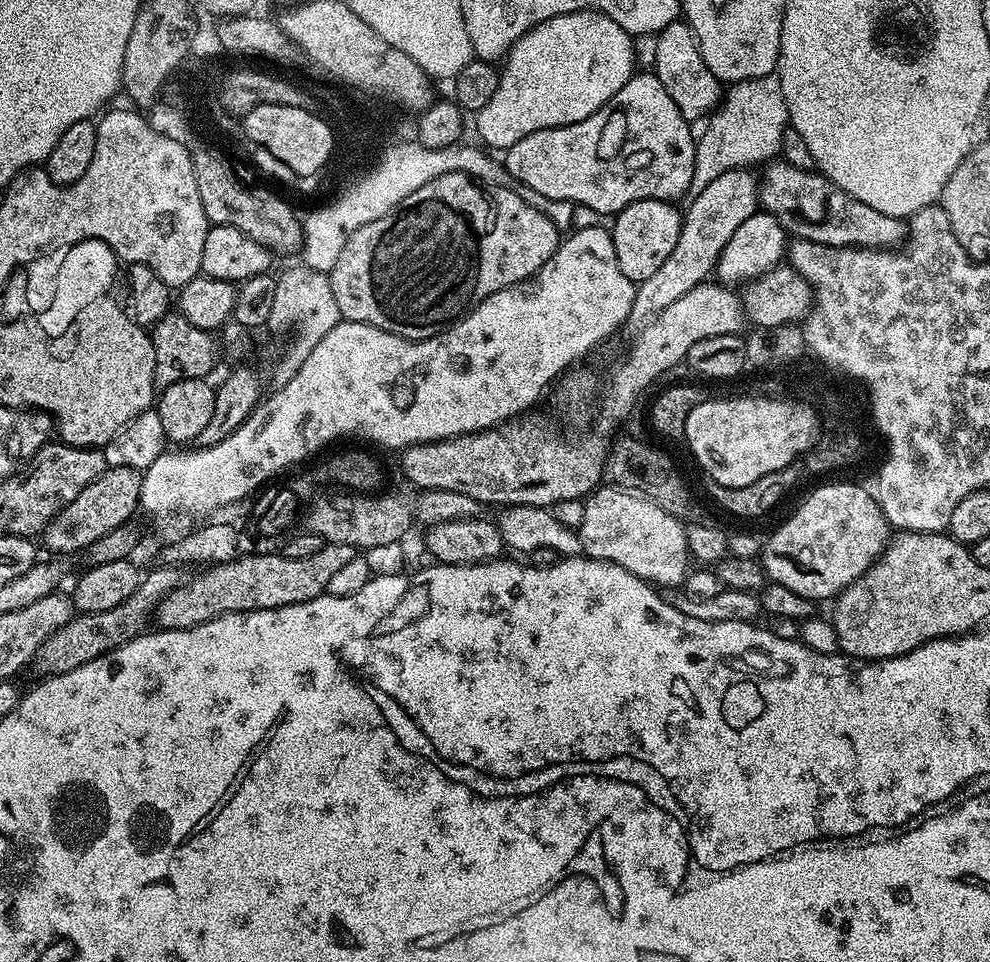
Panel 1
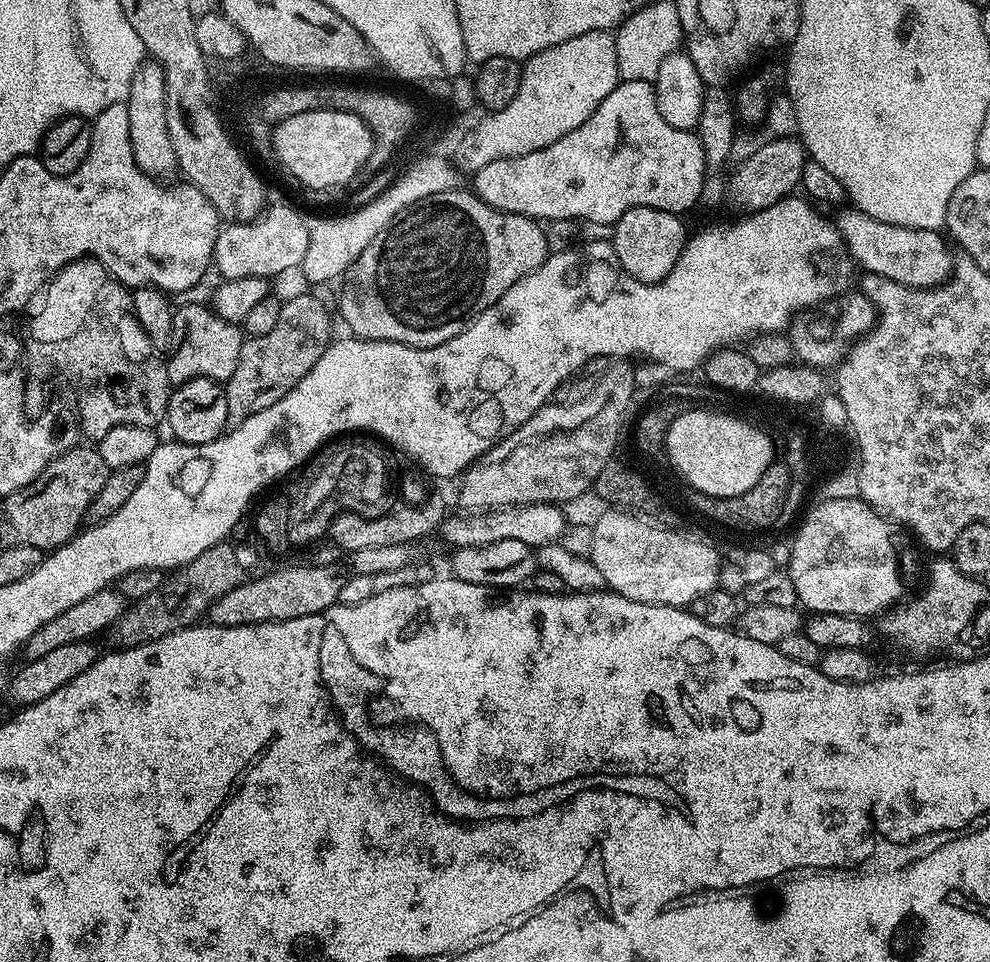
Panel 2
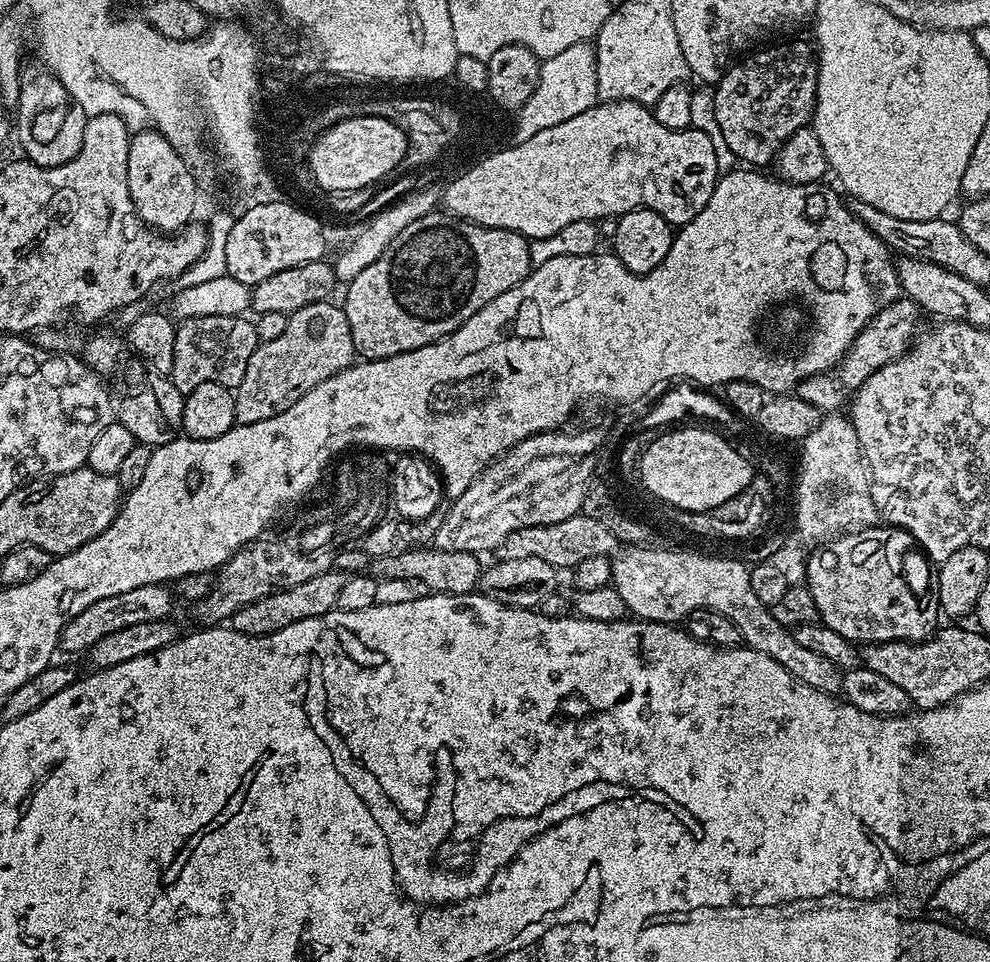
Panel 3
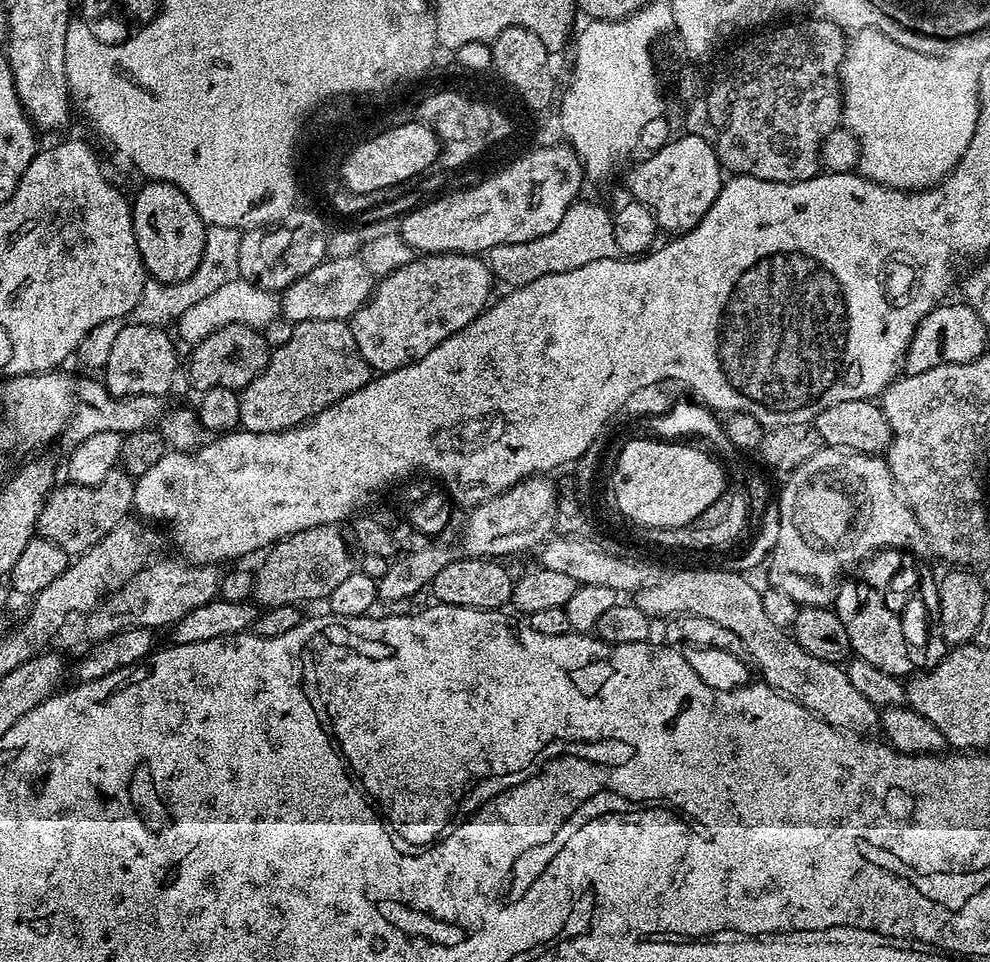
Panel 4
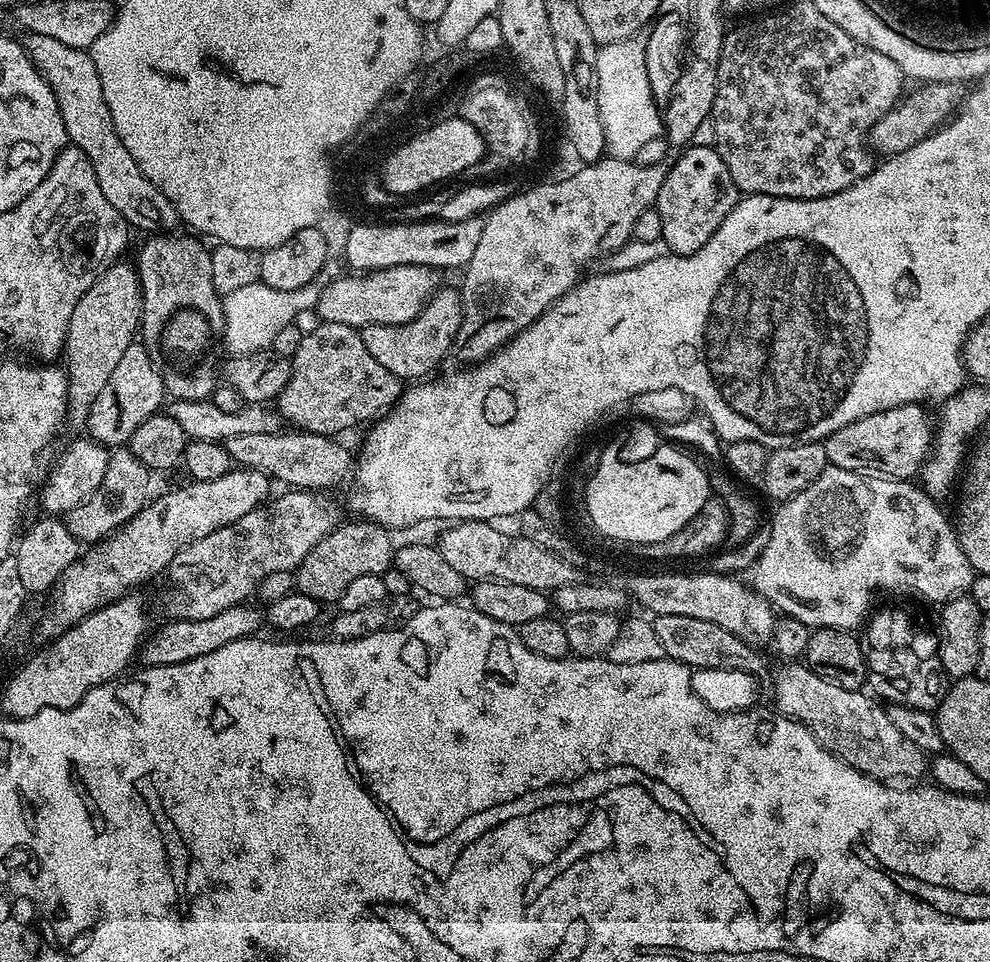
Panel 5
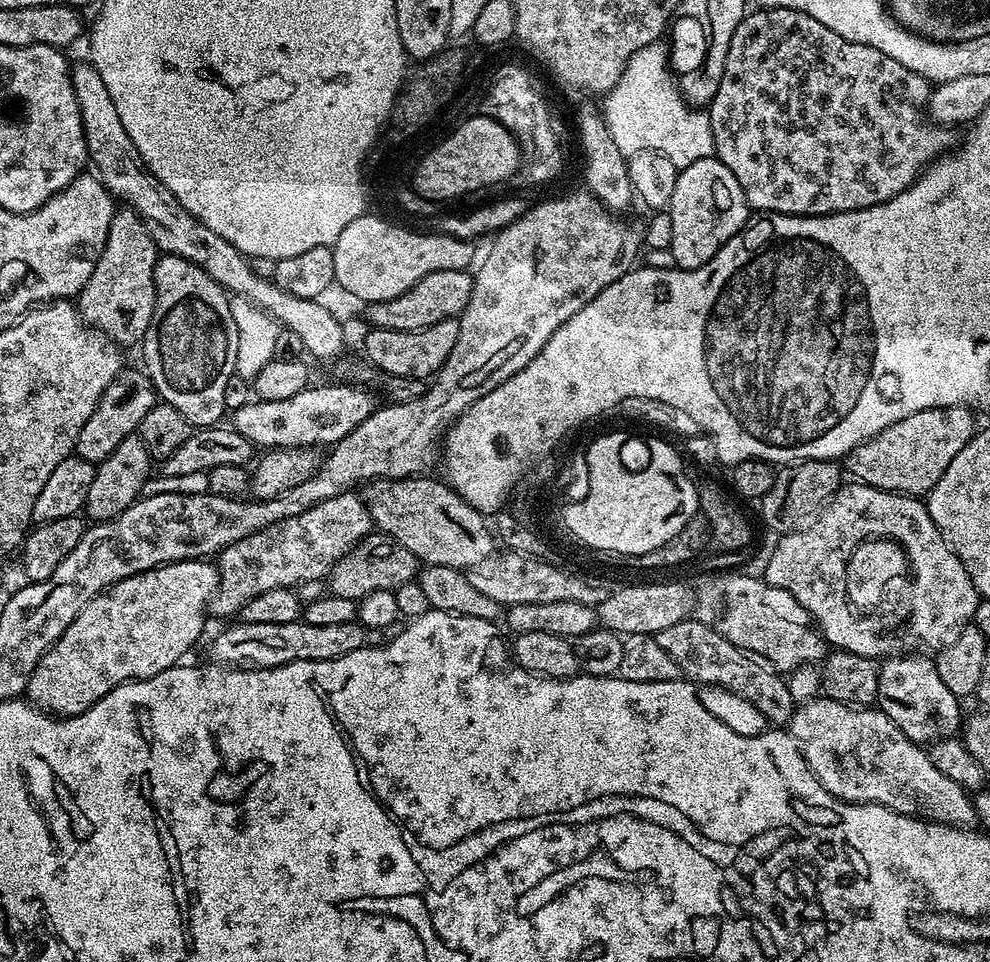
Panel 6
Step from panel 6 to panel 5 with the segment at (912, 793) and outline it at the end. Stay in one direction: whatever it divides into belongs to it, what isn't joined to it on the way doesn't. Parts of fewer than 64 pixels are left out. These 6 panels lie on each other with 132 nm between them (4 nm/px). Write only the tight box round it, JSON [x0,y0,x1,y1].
[774,662,926,782]

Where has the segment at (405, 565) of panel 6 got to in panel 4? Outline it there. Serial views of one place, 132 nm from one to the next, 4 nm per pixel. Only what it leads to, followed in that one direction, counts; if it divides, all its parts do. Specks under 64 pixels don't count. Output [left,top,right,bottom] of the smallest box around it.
[251,524,354,609]

